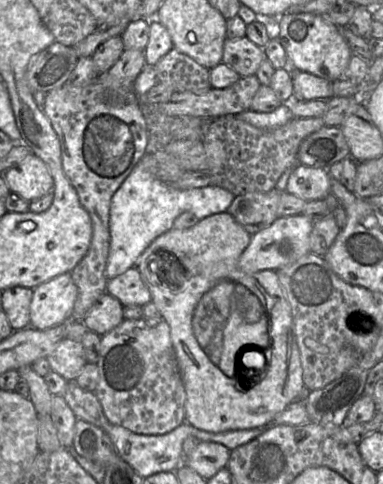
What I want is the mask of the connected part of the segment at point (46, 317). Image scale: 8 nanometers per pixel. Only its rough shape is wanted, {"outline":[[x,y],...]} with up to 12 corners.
{"outline":[[70,273],[35,287],[30,326],[46,330],[71,317]]}

